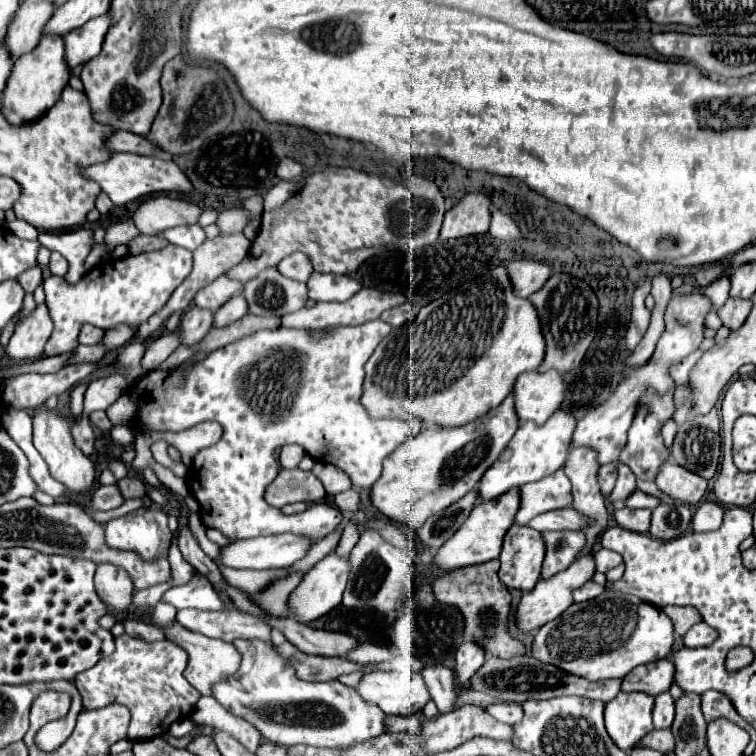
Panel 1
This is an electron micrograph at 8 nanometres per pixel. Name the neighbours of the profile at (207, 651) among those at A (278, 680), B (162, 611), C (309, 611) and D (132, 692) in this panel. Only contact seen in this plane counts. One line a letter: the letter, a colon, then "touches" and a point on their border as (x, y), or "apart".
A: touches (231, 674)
B: touches (158, 622)
C: apart
D: touches (186, 665)

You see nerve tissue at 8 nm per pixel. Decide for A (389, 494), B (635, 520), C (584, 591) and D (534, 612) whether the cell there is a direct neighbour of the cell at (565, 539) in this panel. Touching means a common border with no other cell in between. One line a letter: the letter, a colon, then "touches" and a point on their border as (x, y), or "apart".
A: apart
B: apart
C: apart
D: touches (562, 569)

